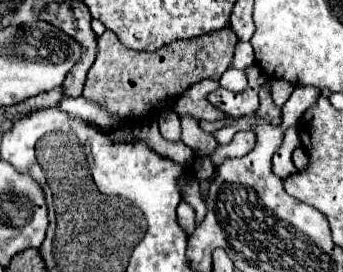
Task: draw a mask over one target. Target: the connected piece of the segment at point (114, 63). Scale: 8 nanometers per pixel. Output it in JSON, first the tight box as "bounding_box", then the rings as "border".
{"bounding_box":[82,27,238,123],"border":[[[228,27],[196,39],[174,41],[158,51],[146,53],[124,47],[112,31],[106,31],[98,37],[98,57],[88,71],[82,97],[98,103],[118,119],[142,123],[146,117],[154,117],[162,111],[158,105],[168,105],[172,97],[182,95],[202,79],[218,81],[232,63],[236,43],[238,39]]]}

